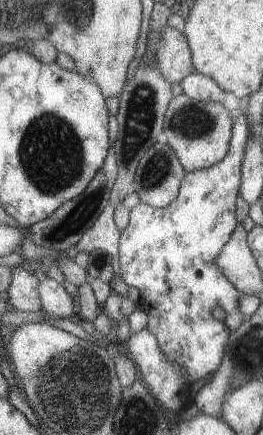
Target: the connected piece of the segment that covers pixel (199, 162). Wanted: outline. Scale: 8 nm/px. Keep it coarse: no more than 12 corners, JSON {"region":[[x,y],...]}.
{"region":[[172,97],[166,144],[184,171],[230,149],[233,114],[221,103]]}

